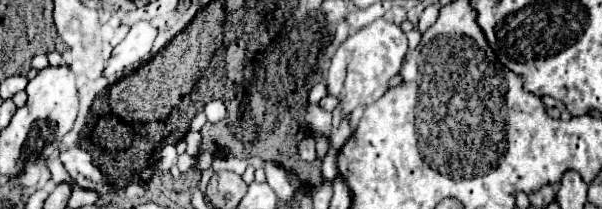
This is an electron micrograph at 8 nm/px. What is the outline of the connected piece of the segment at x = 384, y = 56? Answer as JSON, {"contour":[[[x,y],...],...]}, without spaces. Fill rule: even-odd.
{"contour":[[[376,19],[374,23],[366,25],[364,29],[360,29],[352,37],[348,37],[338,47],[336,55],[332,57],[332,63],[328,69],[328,79],[326,79],[328,95],[332,95],[340,101],[342,117],[344,117],[338,131],[332,137],[332,143],[336,149],[340,149],[348,141],[348,137],[352,135],[352,129],[348,125],[348,115],[358,105],[366,107],[366,105],[378,101],[388,91],[388,81],[396,73],[400,73],[402,59],[404,59],[406,51],[408,51],[408,39],[406,39],[404,31],[398,25],[388,23],[384,19]]]}

